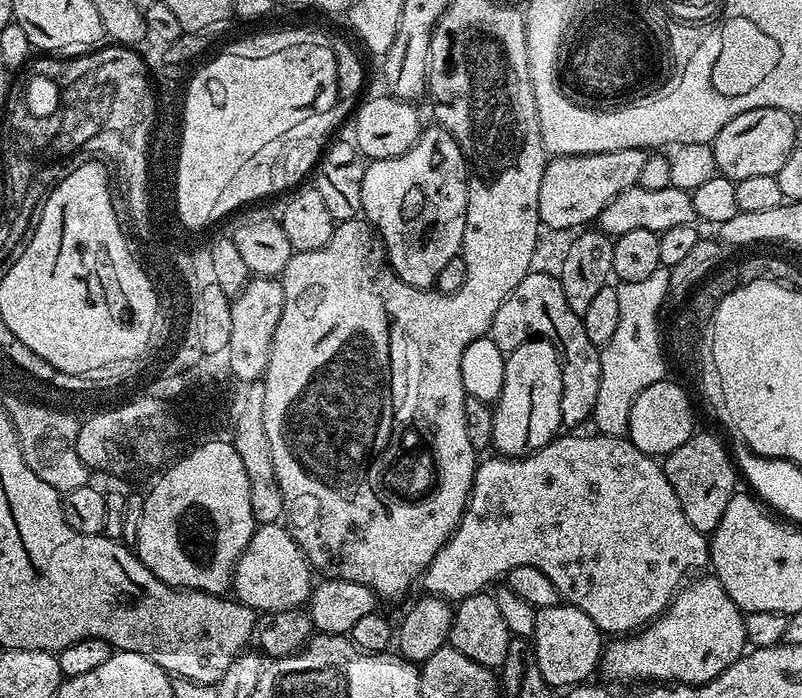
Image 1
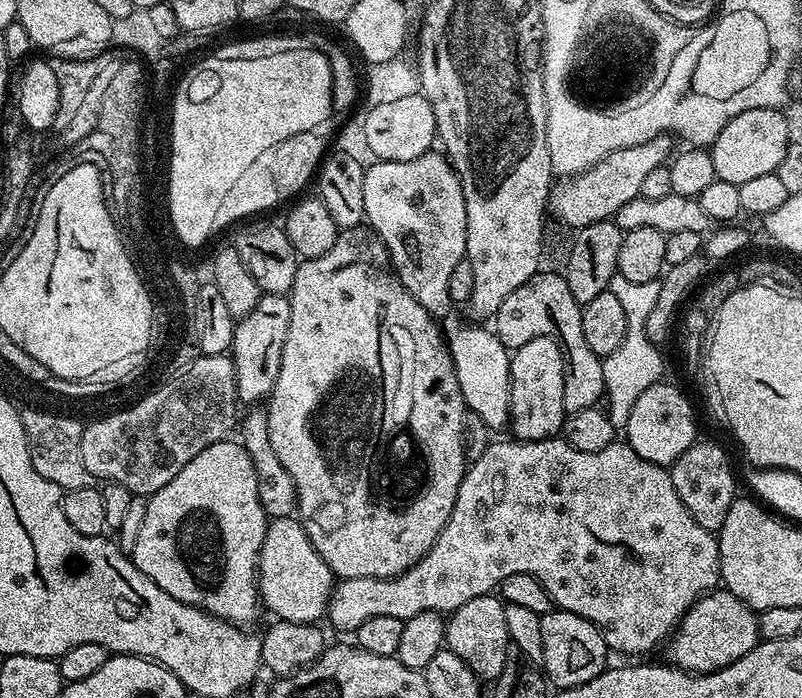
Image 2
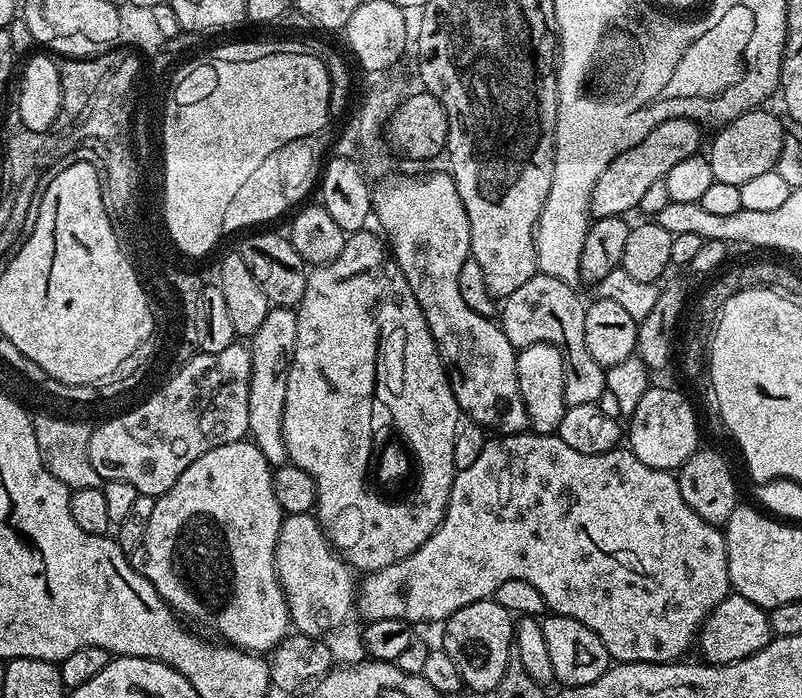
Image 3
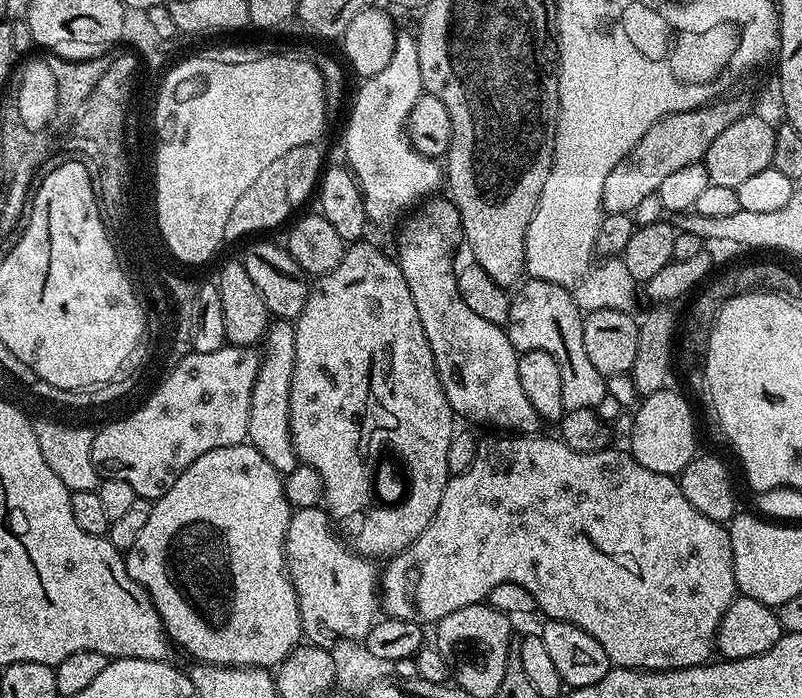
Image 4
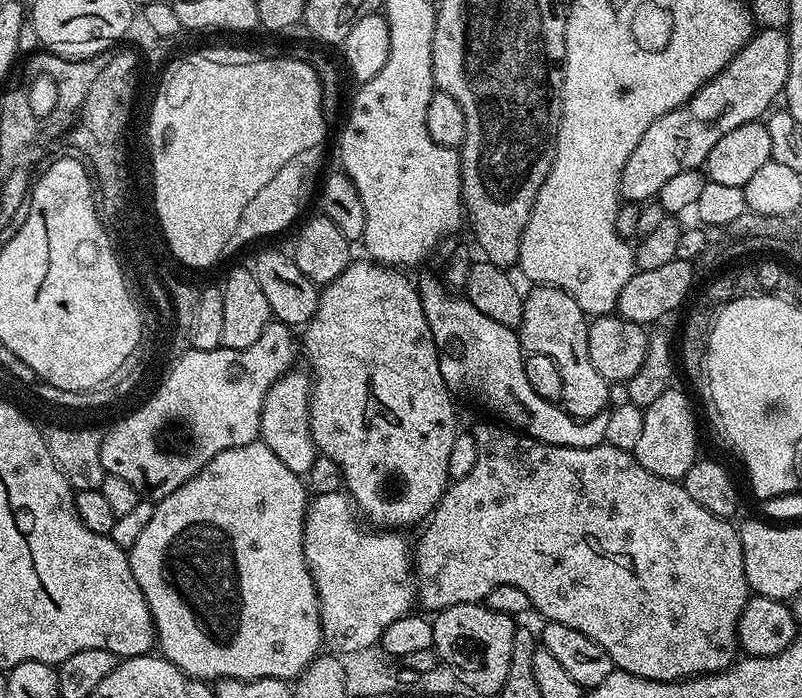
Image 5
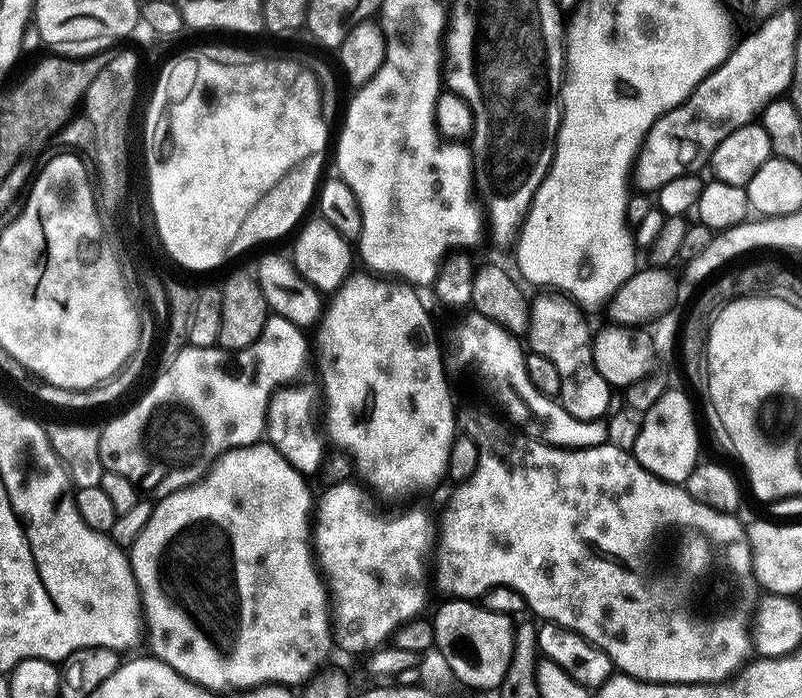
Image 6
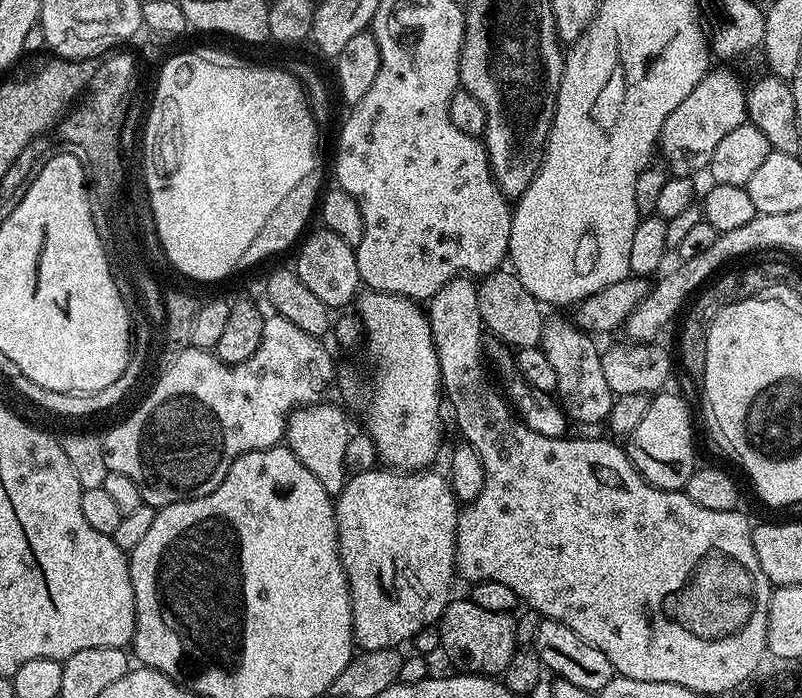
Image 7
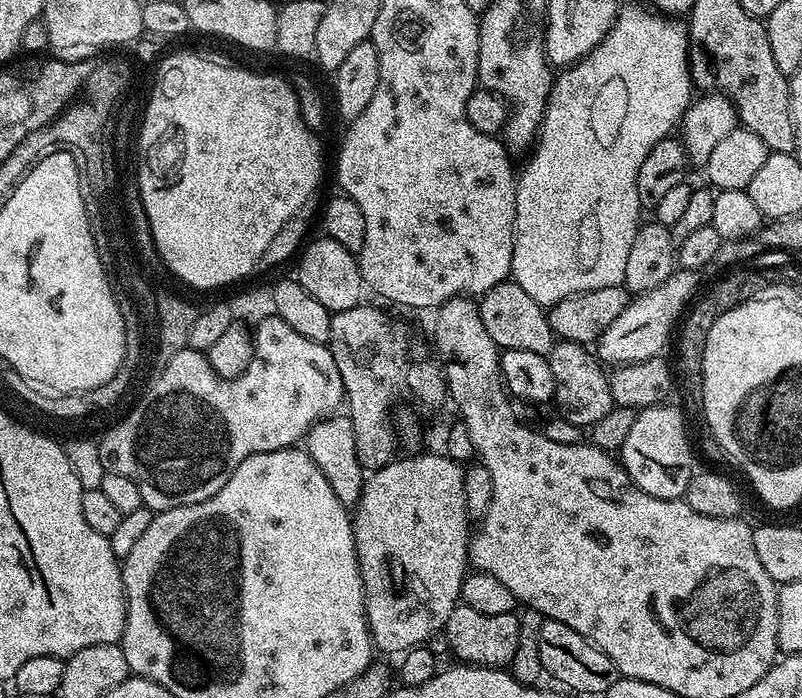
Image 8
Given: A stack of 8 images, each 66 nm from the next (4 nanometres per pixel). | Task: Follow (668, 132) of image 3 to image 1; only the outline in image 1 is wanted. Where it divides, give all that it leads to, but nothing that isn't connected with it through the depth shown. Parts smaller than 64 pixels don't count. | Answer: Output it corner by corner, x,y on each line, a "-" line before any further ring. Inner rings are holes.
642,148
581,156
552,156
544,165
542,190
538,190
541,225
545,229
564,232
567,228
580,230
599,221
602,210
606,210
606,206
610,206
618,194
639,185
642,166
646,166
646,152

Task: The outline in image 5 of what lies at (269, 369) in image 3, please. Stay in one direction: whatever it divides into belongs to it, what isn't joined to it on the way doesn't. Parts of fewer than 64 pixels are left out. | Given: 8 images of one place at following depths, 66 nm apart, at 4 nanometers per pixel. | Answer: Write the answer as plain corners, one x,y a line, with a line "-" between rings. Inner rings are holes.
297,370
275,380
268,388
266,398
262,402
260,415
259,439
267,448
274,450
276,457
284,463
291,472
306,474
318,455
316,444
312,440
312,431
308,425
308,402
310,399
310,384

